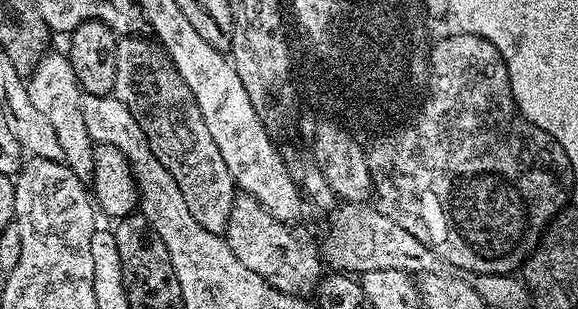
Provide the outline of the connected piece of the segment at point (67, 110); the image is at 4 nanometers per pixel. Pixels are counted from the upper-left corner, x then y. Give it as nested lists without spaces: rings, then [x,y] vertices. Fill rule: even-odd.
[[[49,51],[40,58],[31,73],[27,74],[26,84],[30,103],[35,109],[42,111],[50,123],[54,123],[54,131],[58,135],[58,143],[62,146],[63,162],[82,179],[92,176],[92,151],[94,142],[86,131],[86,123],[82,119],[82,93],[74,75],[74,67],[70,67],[67,56],[63,52]]]

